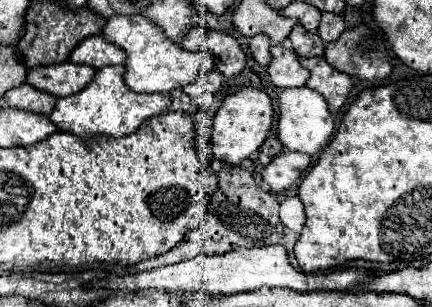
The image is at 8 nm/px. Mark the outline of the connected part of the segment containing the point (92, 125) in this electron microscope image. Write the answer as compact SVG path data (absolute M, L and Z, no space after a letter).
M106 66L98 70L84 90L56 100L54 112L50 114L52 124L56 124L62 132L70 132L80 138L126 136L132 134L144 120L162 114L170 106L168 94L136 94L124 84L122 76L124 66Z

